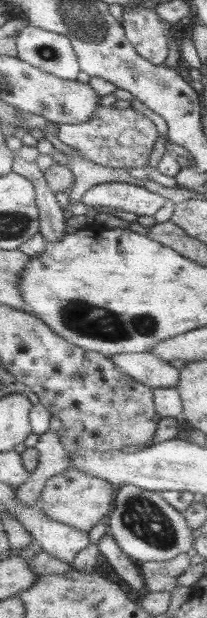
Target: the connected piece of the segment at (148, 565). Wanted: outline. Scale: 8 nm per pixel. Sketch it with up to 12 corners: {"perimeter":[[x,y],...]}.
{"perimeter":[[181,553],[164,562],[139,562],[147,589],[173,591],[190,566]]}

